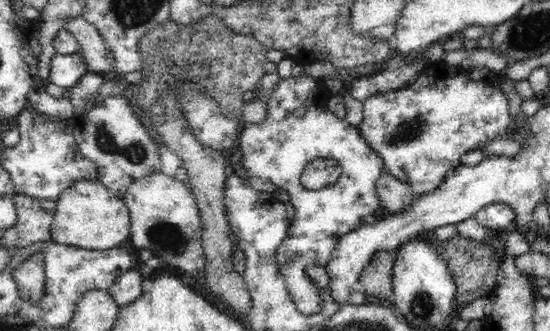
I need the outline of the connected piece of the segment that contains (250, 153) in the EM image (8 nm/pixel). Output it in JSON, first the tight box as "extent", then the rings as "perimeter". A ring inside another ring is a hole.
{"extent":[240,73,385,315],"perimeter":[[[306,73],[290,79],[280,78],[273,87],[270,99],[265,101],[268,108],[262,123],[243,123],[240,130],[240,167],[246,169],[248,177],[260,177],[272,181],[277,189],[284,189],[290,197],[294,209],[293,225],[286,238],[277,249],[277,264],[286,282],[290,297],[298,311],[304,315],[314,315],[322,309],[322,295],[306,295],[304,270],[311,265],[325,266],[342,235],[362,227],[362,217],[370,215],[381,206],[375,185],[385,172],[383,160],[374,148],[366,144],[356,126],[340,121],[329,111],[329,100],[333,96],[324,84],[324,78],[314,78]]]}

